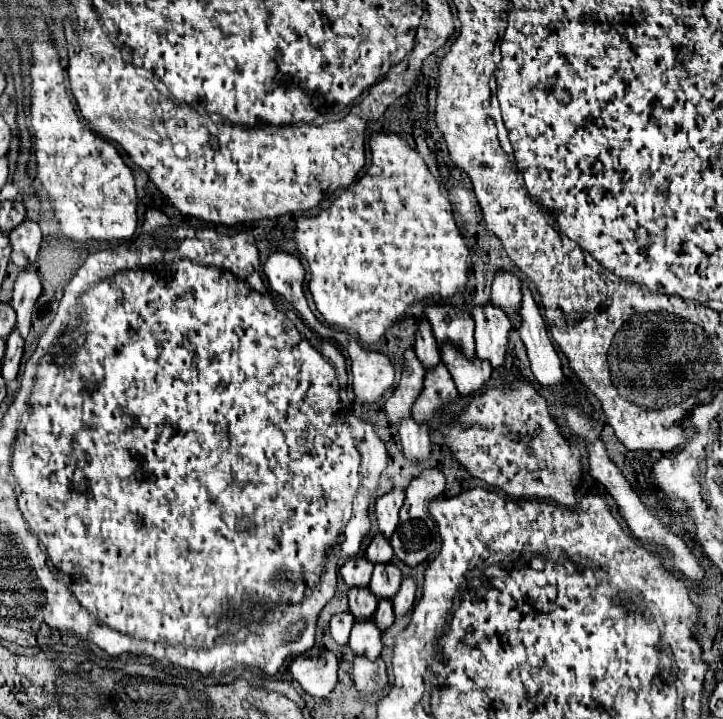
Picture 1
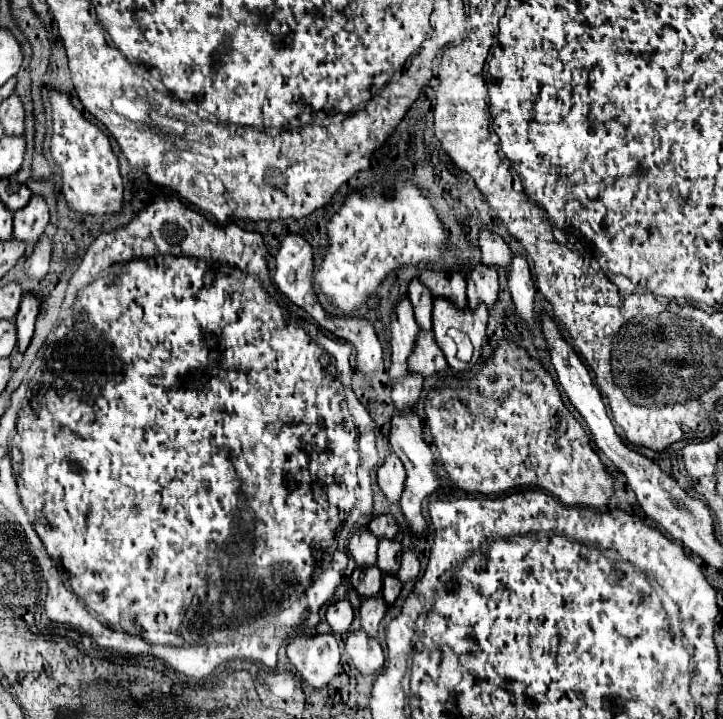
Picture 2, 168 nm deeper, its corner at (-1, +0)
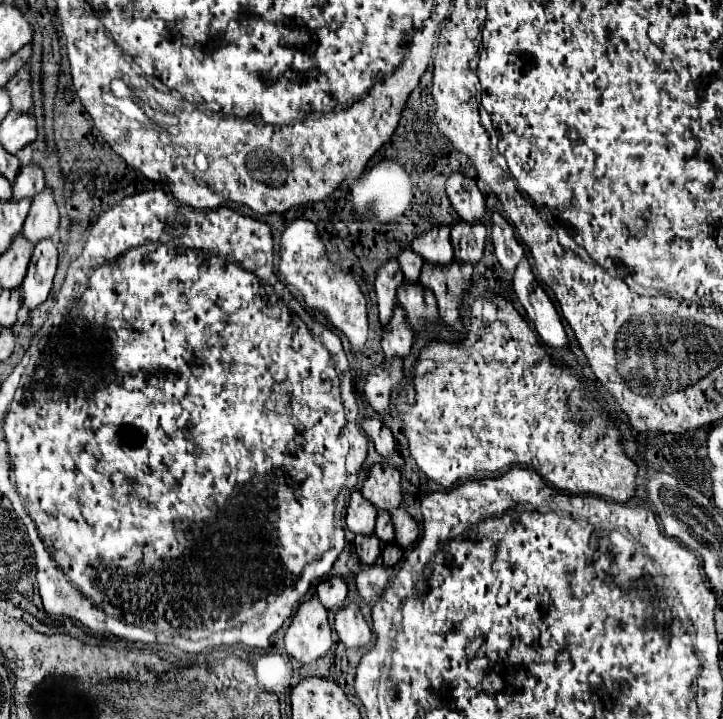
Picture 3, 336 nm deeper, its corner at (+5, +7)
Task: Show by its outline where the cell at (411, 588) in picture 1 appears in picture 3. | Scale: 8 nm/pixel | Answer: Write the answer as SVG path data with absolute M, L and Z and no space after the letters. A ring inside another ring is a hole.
M395 508L395 512L391 512L393 524L395 524L395 542L401 544L403 548L409 548L415 542L415 520L409 518L409 514L405 512L405 508Z

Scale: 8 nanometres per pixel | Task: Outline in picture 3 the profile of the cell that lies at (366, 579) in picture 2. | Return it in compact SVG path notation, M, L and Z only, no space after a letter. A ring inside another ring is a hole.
M369 534L369 536L355 536L355 548L357 548L357 554L359 554L359 560L363 564L375 564L381 556L381 542L377 540L375 534Z

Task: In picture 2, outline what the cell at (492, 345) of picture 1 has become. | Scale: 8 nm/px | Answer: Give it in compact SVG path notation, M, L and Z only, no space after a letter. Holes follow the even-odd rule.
M477 265L469 277L467 277L467 301L469 307L475 311L481 303L487 305L489 309L495 305L499 293L499 283L497 283L497 271L489 269L485 265Z

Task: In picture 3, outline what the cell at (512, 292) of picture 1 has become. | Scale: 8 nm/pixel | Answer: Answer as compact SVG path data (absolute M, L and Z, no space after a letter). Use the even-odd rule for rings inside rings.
M453 172L445 182L445 192L465 222L483 220L485 200L473 178L467 178L463 172Z

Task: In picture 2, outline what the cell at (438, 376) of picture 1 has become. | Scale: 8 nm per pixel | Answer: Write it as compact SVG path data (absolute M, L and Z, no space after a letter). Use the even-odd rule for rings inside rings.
M419 331L419 337L417 337L417 345L409 357L409 369L411 373L415 375L421 375L421 377L431 377L439 371L445 371L449 365L441 353L441 349L437 347L435 339L433 339L433 333L425 333L425 331Z

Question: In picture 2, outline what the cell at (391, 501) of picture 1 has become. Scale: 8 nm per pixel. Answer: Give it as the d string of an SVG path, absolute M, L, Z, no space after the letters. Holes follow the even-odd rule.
M389 453L385 463L377 471L379 487L389 503L399 503L405 489L405 469L395 453Z

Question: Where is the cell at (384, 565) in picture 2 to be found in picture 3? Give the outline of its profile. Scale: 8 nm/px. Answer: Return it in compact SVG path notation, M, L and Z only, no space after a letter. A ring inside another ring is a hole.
M377 512L377 524L375 524L375 536L383 544L391 544L395 540L395 530L389 512Z

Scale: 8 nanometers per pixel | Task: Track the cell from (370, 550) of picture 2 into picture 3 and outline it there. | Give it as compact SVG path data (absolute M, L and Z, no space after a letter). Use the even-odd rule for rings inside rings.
M353 490L347 506L347 528L353 534L371 534L375 530L375 516L377 508L373 504L367 504L363 500L363 494L359 490Z

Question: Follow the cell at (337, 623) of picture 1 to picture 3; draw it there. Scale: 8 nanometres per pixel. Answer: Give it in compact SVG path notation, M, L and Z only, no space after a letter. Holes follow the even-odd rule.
M331 576L325 578L317 584L317 596L319 600L331 610L331 608L341 608L345 604L345 596L347 596L347 584L343 578L339 576Z

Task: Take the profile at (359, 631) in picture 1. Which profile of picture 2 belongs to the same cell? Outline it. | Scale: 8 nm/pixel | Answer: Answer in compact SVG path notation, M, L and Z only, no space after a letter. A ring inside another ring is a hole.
M381 595L371 597L371 599L363 599L361 609L359 609L359 619L361 619L361 629L369 635L369 637L377 637L379 631L379 621L383 619L387 611L387 605L383 601Z

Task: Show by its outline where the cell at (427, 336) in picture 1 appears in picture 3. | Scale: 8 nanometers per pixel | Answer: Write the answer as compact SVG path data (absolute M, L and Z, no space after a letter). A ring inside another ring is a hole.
M403 250L399 254L399 262L401 262L401 268L403 268L405 278L409 282L417 282L419 272L421 272L421 266L423 266L423 258L419 258L413 250Z

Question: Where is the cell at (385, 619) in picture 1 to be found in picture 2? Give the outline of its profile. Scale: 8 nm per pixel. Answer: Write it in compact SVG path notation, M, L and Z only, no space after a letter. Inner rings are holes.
M385 575L383 577L383 589L381 589L381 597L385 599L387 605L393 605L395 599L399 597L399 591L401 591L401 583L399 579L391 577L391 575Z

